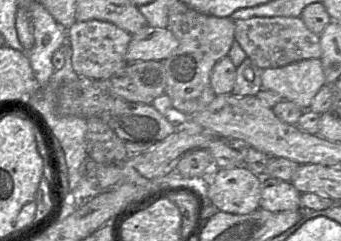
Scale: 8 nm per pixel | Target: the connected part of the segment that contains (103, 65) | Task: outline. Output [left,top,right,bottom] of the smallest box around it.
[68,21,131,79]

